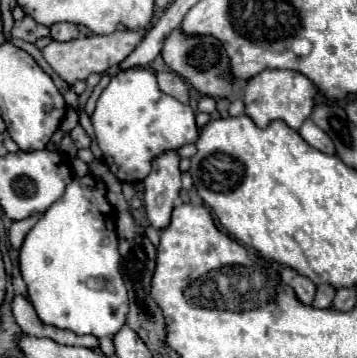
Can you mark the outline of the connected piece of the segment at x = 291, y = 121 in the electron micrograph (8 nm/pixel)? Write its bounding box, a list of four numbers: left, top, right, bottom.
[243,70,317,130]

